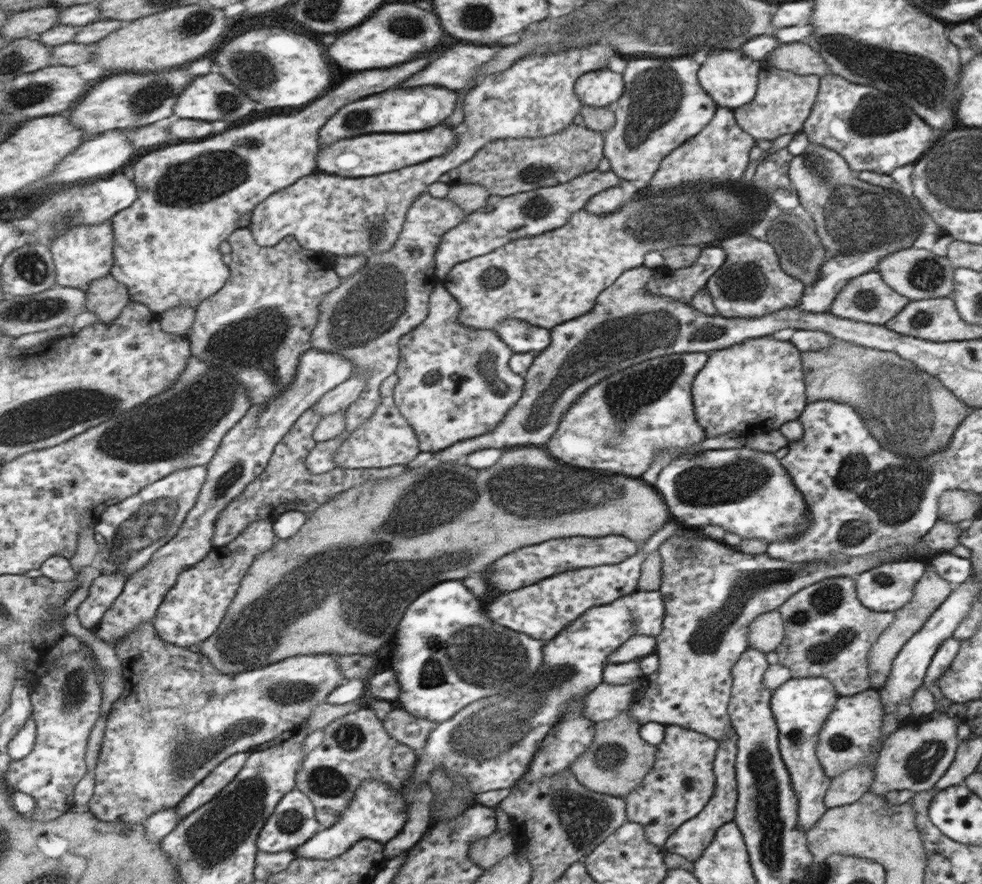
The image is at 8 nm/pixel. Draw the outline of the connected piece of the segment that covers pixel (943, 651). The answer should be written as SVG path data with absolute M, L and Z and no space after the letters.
M954 636L947 638L942 644L936 649L936 652L932 656L932 660L926 670L926 676L923 678L923 685L933 692L935 709L934 711L941 712L941 705L939 701L943 698L942 692L936 686L936 681L942 676L942 673L952 664L954 657L959 651L961 641L956 639Z

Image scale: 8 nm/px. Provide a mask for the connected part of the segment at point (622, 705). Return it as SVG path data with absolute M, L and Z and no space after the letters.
M638 680L628 684L602 682L583 698L585 717L595 723L610 720L628 708L641 692Z

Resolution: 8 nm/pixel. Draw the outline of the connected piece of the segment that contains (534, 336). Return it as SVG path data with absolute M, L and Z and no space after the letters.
M515 318L500 321L493 330L518 353L542 352L551 341L551 329Z

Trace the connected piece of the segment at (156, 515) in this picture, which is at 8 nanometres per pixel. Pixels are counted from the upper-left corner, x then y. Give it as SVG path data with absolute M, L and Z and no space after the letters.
M194 466L179 470L175 474L148 486L137 495L111 506L98 520L96 530L107 538L107 551L101 570L103 574L126 573L126 580L138 573L164 545L167 545L182 529L191 511L207 485L208 466Z

